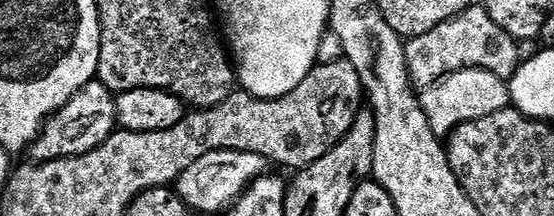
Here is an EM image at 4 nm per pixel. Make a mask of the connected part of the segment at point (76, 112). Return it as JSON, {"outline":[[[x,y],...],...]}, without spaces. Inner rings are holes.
{"outline":[[[93,79],[45,121],[43,129],[30,146],[31,160],[39,163],[57,161],[63,157],[80,157],[101,145],[116,128],[116,98],[103,83]]]}

